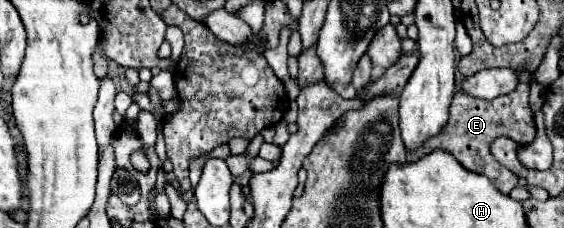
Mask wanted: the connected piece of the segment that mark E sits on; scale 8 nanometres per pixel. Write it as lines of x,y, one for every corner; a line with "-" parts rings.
519,83
517,89
509,95
497,97
493,101
489,101
487,105
477,105
477,99
467,95
467,93
457,93
453,97
451,103
451,117
447,123
447,129
441,131
439,135
431,137
417,153
409,153
407,159
411,161
411,157
421,157
427,155
435,149
443,149
447,153
451,153
467,171
479,173
489,177
489,181
501,191
501,193
509,193
519,177
513,175
507,167
503,167
501,163
497,163
491,155
491,143
497,137
509,137
513,139
517,145
527,145
535,139
535,123
533,123
533,113
529,109
529,83

